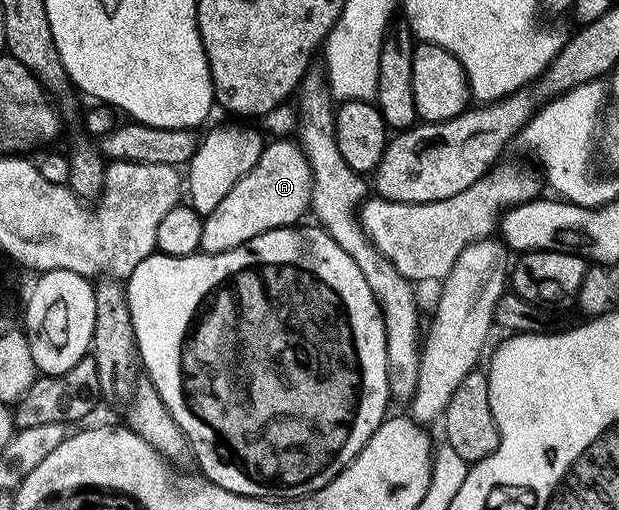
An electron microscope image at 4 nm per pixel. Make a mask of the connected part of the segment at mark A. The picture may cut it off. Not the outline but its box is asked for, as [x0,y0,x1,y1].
[200,139,312,254]

